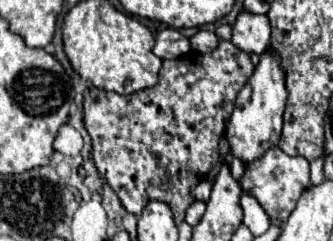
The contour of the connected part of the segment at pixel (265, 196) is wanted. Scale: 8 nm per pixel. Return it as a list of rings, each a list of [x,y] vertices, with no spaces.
[[[274,147],[260,161],[246,167],[240,185],[260,201],[272,221],[286,221],[304,189],[310,187],[310,163],[304,157],[290,157]]]

